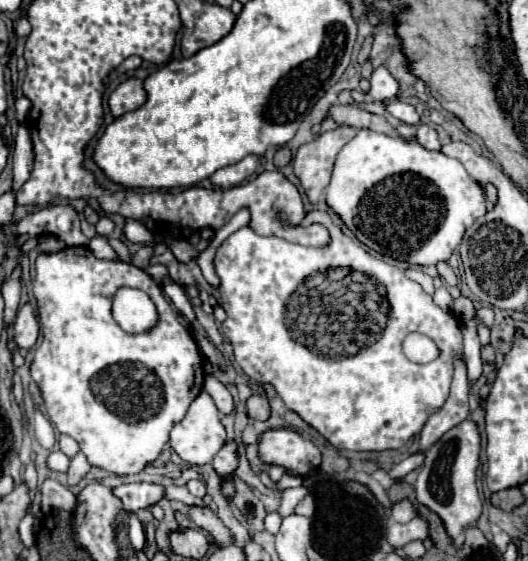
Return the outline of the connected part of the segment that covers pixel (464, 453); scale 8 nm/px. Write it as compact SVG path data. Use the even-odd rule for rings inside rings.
M465 419L453 429L449 429L427 453L423 467L415 483L417 501L443 517L449 537L457 543L467 525L475 525L481 515L481 499L475 485L477 467L479 467L481 435L475 421Z

